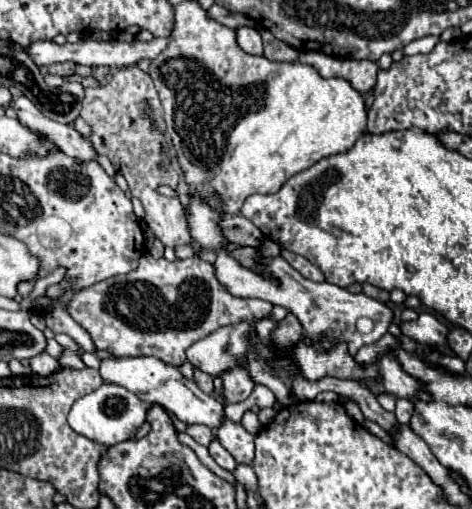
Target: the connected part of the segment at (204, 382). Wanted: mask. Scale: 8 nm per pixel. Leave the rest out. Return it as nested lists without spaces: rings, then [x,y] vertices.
[[[194,369],[194,377],[196,377],[196,385],[198,385],[204,393],[212,393],[214,385],[212,385],[212,377],[210,377],[210,375],[206,375],[206,373]]]

